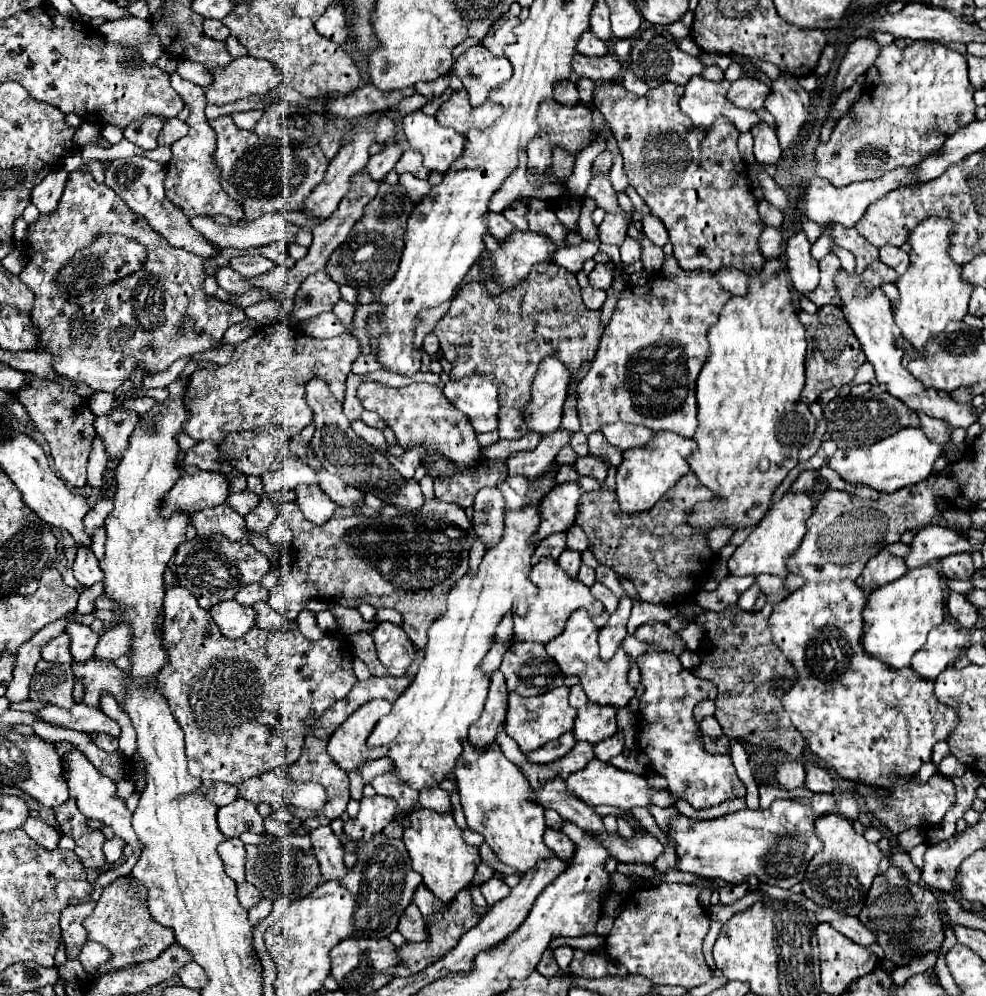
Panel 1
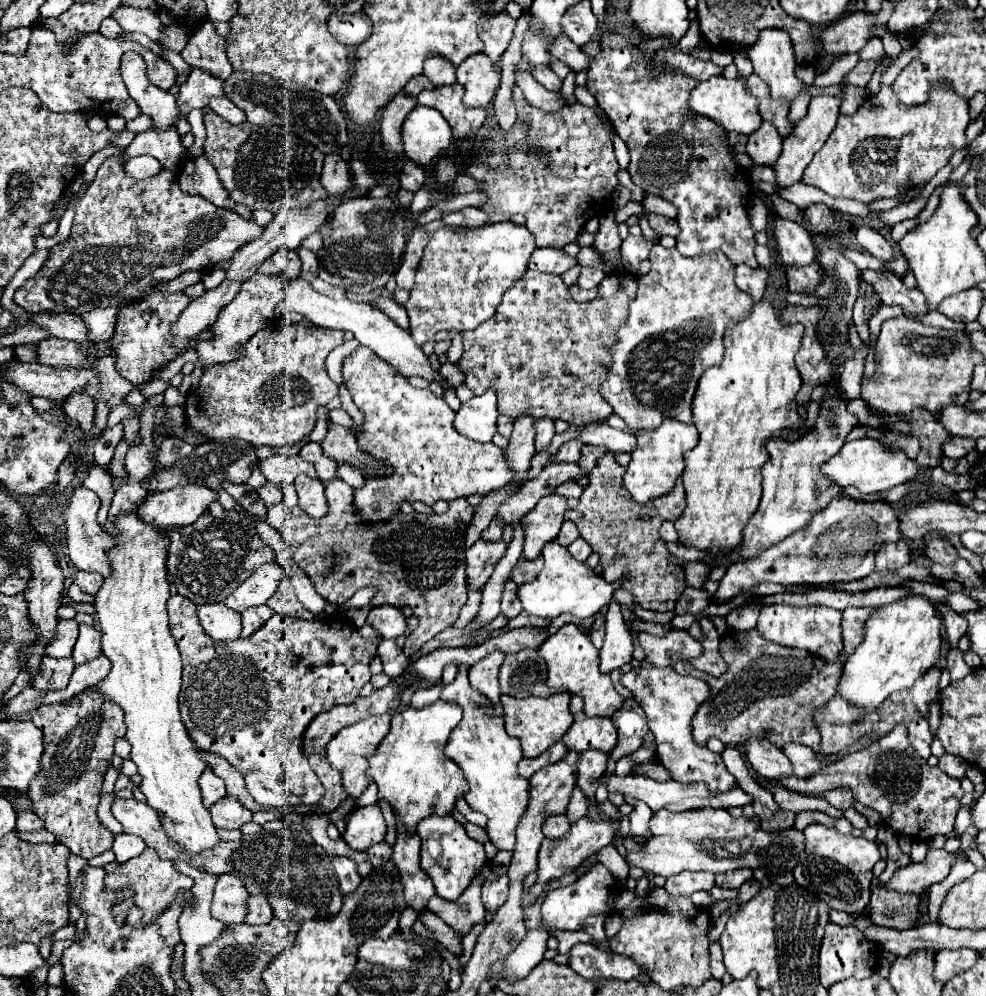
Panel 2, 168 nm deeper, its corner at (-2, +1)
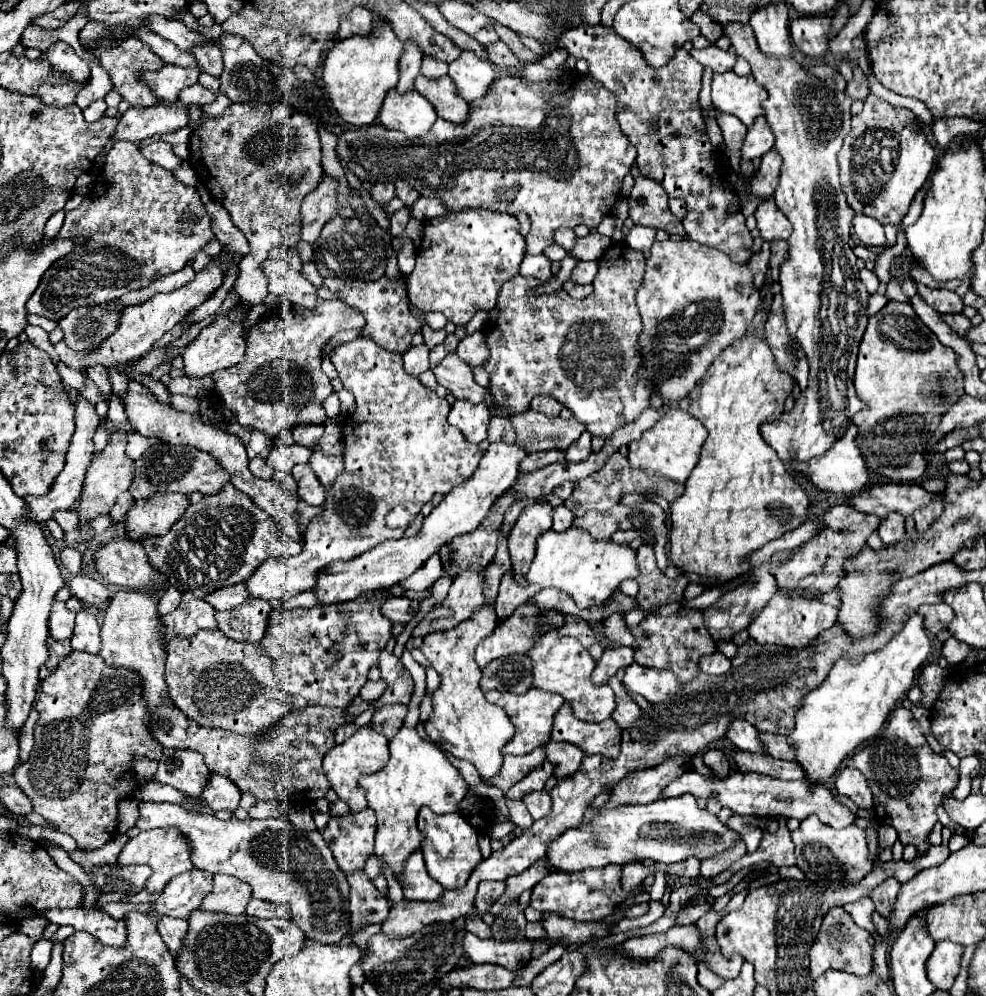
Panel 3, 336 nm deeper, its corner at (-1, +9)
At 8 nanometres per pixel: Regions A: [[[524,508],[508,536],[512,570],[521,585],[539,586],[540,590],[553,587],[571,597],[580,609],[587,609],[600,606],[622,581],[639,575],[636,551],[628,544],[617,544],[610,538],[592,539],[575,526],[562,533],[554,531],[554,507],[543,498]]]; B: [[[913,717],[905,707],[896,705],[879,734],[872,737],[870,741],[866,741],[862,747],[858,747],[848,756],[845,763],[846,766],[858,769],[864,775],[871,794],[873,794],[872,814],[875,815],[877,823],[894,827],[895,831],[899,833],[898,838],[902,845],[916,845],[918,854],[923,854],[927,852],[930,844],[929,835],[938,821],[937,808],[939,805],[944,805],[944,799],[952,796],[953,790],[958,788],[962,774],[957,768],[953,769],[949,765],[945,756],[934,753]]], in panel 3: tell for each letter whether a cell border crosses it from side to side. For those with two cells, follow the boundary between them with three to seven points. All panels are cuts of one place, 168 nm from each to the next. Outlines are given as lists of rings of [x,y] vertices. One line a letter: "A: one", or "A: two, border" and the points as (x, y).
A: two, border (551, 528), (545, 530), (536, 539), (532, 561), (525, 573), (525, 579), (528, 584)
B: one

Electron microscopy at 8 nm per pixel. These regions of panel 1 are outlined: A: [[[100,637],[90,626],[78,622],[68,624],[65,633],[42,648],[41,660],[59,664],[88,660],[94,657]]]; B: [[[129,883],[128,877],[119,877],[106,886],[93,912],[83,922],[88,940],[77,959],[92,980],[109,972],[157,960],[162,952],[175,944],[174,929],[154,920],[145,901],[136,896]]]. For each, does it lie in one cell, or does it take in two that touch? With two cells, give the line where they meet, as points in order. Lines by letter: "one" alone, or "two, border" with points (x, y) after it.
A: two, border (65, 632), (69, 637), (69, 650), (73, 660)
B: two, border (88, 939), (100, 943), (109, 953), (107, 958), (94, 969), (94, 973), (97, 976)

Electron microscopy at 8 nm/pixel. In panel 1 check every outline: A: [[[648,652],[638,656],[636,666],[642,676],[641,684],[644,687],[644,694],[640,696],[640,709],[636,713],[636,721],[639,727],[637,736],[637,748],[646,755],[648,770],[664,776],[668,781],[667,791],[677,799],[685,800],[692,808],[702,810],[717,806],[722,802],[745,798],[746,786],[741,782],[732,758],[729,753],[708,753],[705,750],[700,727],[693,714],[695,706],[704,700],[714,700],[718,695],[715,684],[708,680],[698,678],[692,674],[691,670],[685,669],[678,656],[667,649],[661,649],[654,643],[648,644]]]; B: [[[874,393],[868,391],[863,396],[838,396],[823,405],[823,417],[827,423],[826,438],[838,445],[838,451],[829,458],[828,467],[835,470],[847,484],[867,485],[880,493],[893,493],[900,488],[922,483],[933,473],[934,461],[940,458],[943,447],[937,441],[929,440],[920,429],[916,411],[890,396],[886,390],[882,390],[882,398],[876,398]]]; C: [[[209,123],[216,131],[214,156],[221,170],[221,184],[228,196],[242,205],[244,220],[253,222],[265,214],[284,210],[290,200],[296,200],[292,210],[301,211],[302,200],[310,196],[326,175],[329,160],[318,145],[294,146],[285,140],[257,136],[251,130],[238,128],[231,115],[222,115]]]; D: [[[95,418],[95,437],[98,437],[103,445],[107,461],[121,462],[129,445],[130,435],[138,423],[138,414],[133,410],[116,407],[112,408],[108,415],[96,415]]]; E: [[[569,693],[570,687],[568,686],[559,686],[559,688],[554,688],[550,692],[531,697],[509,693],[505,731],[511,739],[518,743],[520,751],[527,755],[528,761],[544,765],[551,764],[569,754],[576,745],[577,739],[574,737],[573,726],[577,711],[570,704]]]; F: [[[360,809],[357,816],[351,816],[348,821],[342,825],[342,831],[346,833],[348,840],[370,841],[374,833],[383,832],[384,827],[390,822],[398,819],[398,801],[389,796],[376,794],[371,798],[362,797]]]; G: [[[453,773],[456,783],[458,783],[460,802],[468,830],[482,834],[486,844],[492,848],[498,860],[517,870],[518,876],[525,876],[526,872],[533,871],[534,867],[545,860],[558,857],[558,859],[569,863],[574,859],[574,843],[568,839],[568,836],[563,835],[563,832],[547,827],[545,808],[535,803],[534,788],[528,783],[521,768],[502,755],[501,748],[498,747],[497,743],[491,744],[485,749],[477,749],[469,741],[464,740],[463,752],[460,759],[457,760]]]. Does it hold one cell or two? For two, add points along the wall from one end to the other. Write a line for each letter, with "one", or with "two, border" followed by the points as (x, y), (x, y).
A: one
B: two, border (918, 427), (902, 427), (866, 448), (838, 449)
C: one
D: one
E: two, border (572, 731), (564, 732), (530, 751), (527, 755)
F: one
G: two, border (547, 827), (542, 836), (543, 841), (553, 851), (555, 856)

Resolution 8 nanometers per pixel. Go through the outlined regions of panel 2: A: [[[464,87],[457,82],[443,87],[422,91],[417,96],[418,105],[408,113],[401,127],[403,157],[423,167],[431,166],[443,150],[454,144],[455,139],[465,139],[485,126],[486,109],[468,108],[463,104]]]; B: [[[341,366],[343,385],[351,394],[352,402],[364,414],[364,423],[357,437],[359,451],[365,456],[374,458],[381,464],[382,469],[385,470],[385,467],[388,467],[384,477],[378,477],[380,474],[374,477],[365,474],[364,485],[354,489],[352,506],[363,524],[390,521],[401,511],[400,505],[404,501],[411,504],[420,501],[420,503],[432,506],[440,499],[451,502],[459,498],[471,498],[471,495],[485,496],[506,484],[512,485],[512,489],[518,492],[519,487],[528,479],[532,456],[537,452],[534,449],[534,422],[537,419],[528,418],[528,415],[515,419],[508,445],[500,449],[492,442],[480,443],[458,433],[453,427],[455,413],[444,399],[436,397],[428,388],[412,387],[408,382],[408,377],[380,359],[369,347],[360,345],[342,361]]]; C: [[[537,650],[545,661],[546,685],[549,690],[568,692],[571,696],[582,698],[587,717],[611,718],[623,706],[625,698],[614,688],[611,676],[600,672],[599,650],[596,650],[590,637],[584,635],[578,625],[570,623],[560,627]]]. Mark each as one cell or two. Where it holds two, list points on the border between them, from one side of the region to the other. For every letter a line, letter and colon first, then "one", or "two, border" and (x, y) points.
A: two, border (418, 104), (434, 108), (446, 121), (451, 134), (455, 138)
B: two, border (501, 449), (503, 459), (512, 473), (507, 483)
C: one

